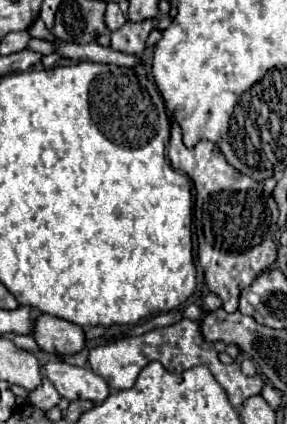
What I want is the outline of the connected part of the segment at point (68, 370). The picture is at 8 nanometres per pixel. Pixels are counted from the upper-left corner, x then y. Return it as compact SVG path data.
M50 361L46 363L44 373L56 387L56 391L68 401L86 399L98 405L104 403L110 395L106 381L96 375L90 367L76 367L64 361Z

